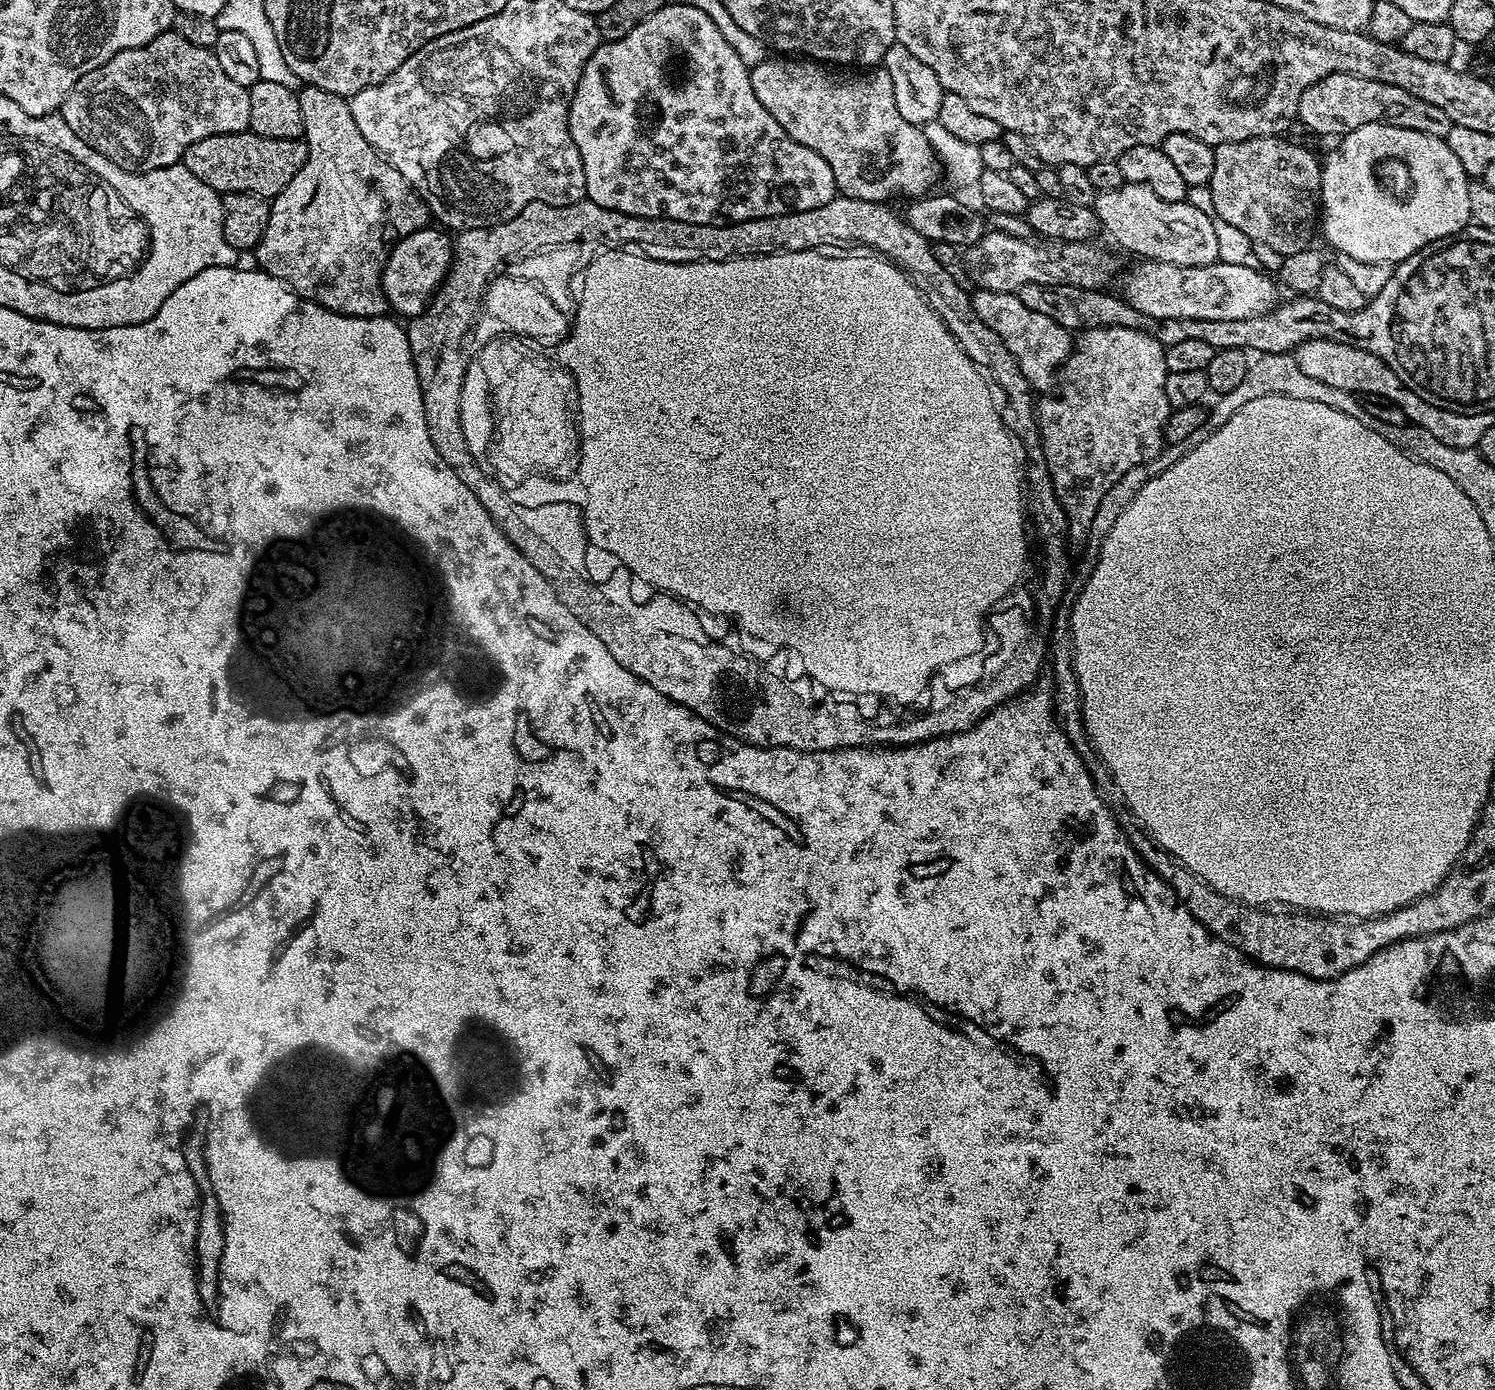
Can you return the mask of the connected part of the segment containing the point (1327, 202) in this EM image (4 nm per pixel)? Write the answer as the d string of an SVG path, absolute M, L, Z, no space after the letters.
M1367 124L1358 126L1350 134L1346 134L1340 144L1325 159L1320 174L1320 203L1322 205L1322 228L1324 236L1332 248L1341 256L1349 256L1358 262L1380 263L1395 266L1401 260L1414 254L1414 246L1406 232L1398 232L1398 192L1400 188L1416 194L1416 228L1426 238L1427 244L1436 240L1428 222L1424 220L1424 194L1438 192L1465 192L1470 177L1458 158L1450 151L1447 139L1422 134L1418 130L1406 130L1393 124Z

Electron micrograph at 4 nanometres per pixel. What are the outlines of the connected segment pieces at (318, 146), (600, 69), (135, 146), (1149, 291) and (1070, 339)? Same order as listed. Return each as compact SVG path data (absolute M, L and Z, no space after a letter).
M304 86L298 92L300 98L300 109L302 110L302 122L304 123L304 135L302 137L308 146L307 160L303 163L302 169L290 180L290 182L280 191L279 195L273 197L269 205L268 220L266 230L263 232L262 239L254 249L254 255L258 262L257 267L272 277L278 278L289 289L299 294L304 300L314 301L315 304L322 305L332 312L340 315L354 317L370 317L385 315L388 310L388 303L384 294L383 276L385 262L388 261L393 246L401 238L427 227L430 222L430 213L428 206L415 191L405 182L402 174L398 173L388 160L379 152L374 151L366 138L363 138L362 132L358 129L358 124L354 120L354 114L350 110L348 100L343 96L327 92L321 88Z
M683 2L665 3L625 36L601 43L596 53L586 62L584 73L580 75L580 81L576 86L576 93L572 96L572 103L568 105L568 129L574 138L574 146L578 146L578 154L582 158L586 174L587 199L593 200L606 210L618 210L622 214L666 218L691 224L715 224L814 210L818 206L826 206L826 202L830 202L838 194L834 182L834 170L826 166L826 158L794 142L788 137L786 130L782 130L782 126L778 126L774 118L770 118L766 106L762 106L762 102L758 102L754 94L750 68L742 62L730 43L726 42L710 17L702 10Z
M169 30L146 42L146 46L114 54L90 74L78 78L58 112L82 142L110 158L112 164L129 172L149 172L181 163L186 149L202 138L249 131L250 94L247 88L226 78L213 49L196 46L182 33Z
M1141 259L1128 272L1124 280L1123 299L1134 310L1140 312L1141 317L1153 316L1156 320L1241 320L1251 316L1260 316L1263 312L1270 312L1276 307L1278 284L1271 275L1265 274L1260 268L1250 266L1230 266L1215 263L1206 266L1174 266L1170 262Z
M981 288L971 293L972 309L998 338L1002 338L1004 348L1014 354L1026 382L1037 393L1044 392L1052 383L1055 385L1056 372L1061 371L1062 365L1074 351L1074 336L1069 329L1064 328L1054 318L1046 318L1046 314L1038 314L1038 310L1030 310L1024 305L1015 292L995 292Z

